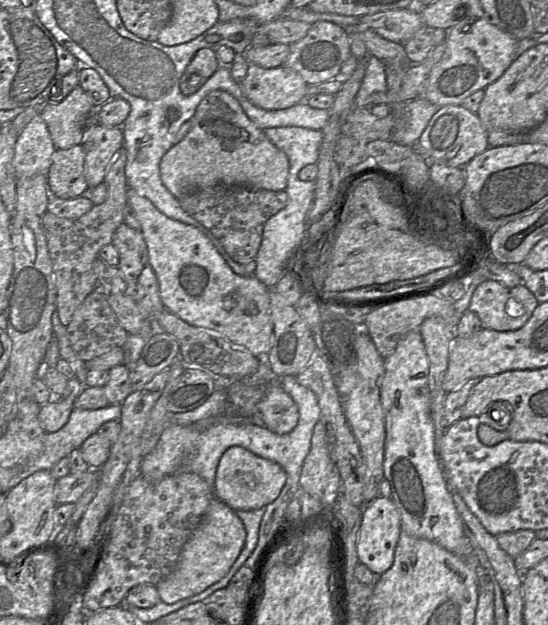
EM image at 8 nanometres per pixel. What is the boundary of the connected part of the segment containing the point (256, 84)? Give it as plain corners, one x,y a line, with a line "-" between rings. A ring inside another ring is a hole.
248,64
248,72
241,83
245,96
256,106
266,110
278,110
292,107
306,100
308,84
299,73
288,67
263,68

